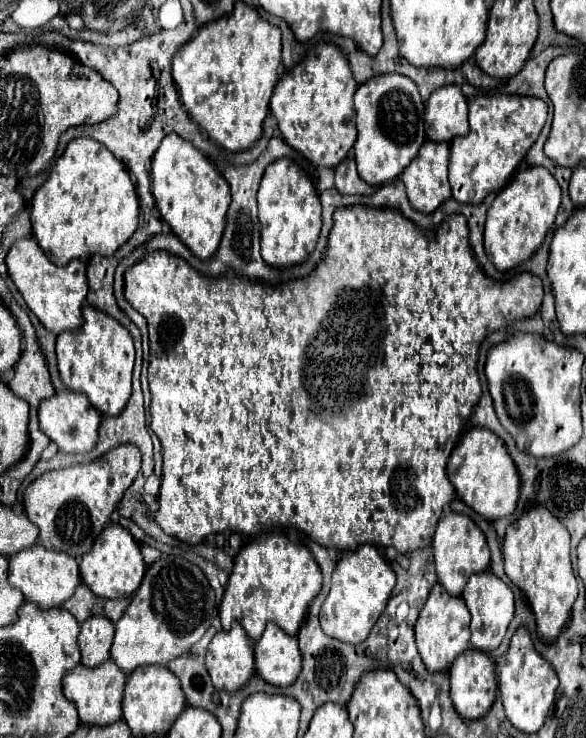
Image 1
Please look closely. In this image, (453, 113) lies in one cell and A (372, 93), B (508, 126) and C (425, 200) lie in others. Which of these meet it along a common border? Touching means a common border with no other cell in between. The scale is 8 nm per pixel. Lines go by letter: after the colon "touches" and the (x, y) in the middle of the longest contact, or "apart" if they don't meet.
A: touches (424, 121)
B: touches (468, 123)
C: touches (438, 141)

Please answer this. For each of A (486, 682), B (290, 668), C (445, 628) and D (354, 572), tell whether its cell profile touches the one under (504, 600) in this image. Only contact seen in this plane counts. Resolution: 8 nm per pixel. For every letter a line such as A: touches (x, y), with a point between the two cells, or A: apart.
A: touches (479, 650)
B: apart
C: touches (470, 619)
D: apart

